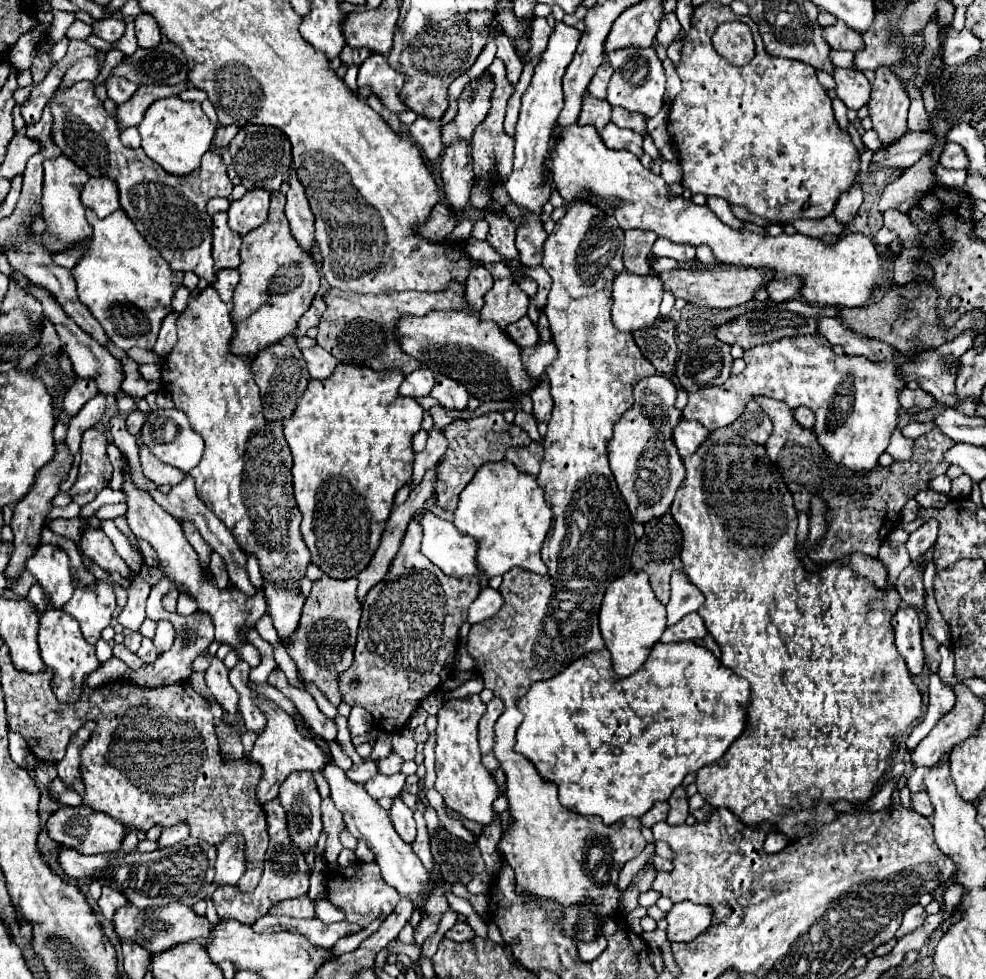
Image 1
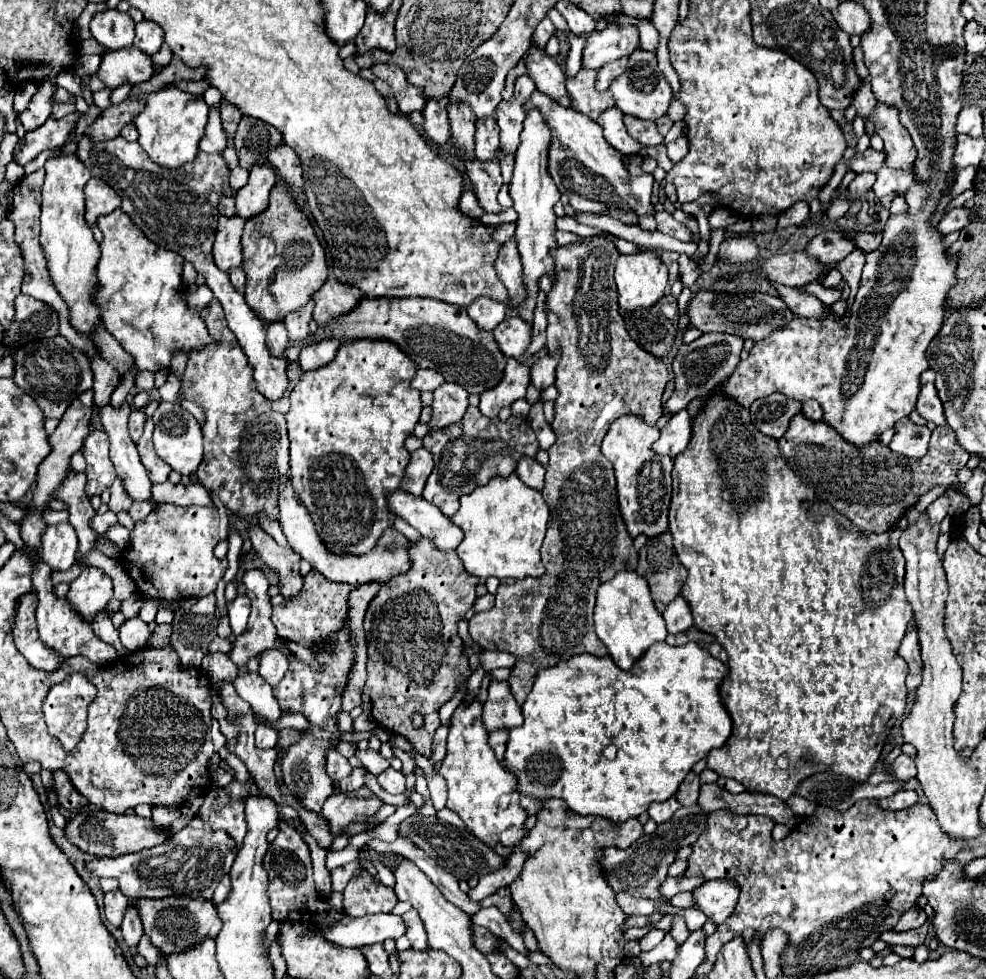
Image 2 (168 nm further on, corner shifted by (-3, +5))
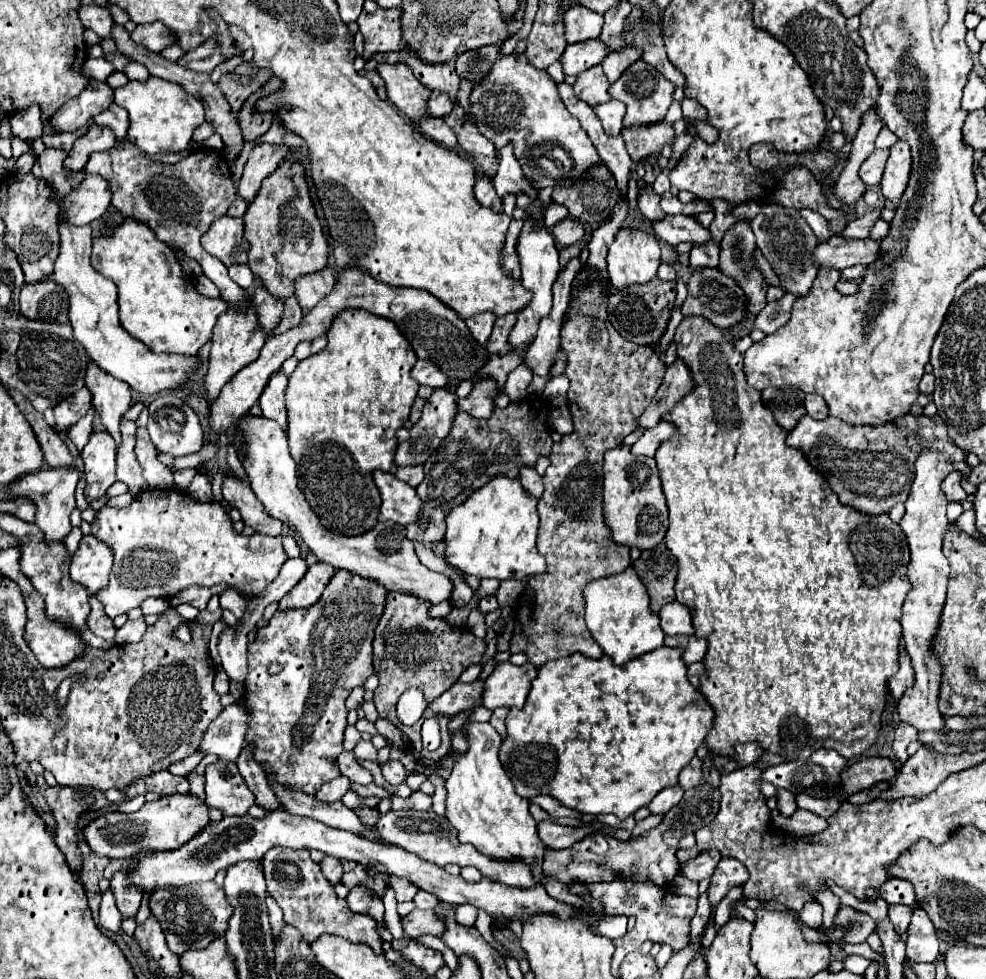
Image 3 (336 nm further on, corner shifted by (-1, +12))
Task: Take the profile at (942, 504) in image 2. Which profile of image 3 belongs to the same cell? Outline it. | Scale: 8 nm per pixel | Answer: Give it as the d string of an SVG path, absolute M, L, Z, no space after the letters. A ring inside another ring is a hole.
M952 472L944 482L942 482L942 490L944 490L944 494L946 494L946 498L948 500L956 500L956 502L962 502L962 500L966 500L966 492L964 492L964 488L962 488L962 472Z

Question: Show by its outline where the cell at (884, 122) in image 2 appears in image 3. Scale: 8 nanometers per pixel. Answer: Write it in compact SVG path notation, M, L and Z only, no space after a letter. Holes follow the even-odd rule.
M900 140L890 148L890 158L886 162L886 170L880 182L884 198L890 200L894 206L898 206L900 196L908 186L908 180L910 180L910 152L908 144Z

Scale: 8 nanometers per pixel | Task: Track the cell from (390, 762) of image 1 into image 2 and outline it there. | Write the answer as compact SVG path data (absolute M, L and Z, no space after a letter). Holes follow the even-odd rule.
M372 749L356 751L356 757L360 759L360 763L362 763L372 775L380 775L384 769L390 767L390 761L384 759L378 751L372 751Z

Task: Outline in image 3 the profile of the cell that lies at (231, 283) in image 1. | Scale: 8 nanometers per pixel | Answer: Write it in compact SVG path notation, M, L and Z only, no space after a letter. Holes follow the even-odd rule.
M234 264L228 268L228 276L240 286L240 288L250 288L254 284L254 274L248 266L240 266L240 264Z

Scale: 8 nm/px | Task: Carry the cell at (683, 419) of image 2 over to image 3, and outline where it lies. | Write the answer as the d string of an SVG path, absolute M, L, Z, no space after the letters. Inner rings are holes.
M660 422L658 426L646 430L646 432L638 438L638 442L632 446L632 454L634 454L634 456L650 456L650 458L652 458L652 456L656 454L658 446L660 446L664 440L668 440L674 432L676 432L676 428L674 428L672 424Z

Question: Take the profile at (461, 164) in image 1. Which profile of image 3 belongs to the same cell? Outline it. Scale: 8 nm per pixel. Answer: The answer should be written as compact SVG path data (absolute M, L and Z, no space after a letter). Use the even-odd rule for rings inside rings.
M402 50L402 60L412 68L414 76L428 86L430 90L440 90L450 94L452 102L456 102L456 92L458 92L458 76L454 70L454 64L428 64L426 60L420 60L416 52Z

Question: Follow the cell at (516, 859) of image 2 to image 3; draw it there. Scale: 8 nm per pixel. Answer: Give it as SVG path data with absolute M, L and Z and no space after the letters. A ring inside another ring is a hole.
M544 820L538 824L538 836L546 844L546 848L552 850L562 850L570 848L572 844L580 842L582 838L594 834L594 826L562 826L552 820Z

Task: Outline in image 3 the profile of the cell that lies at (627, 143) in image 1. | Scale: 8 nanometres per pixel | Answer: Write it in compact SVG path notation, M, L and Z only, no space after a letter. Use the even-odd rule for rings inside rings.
M610 100L610 102L604 102L604 104L596 104L594 106L594 112L596 116L600 118L604 130L610 134L610 136L618 136L620 130L622 130L622 118L624 118L624 104L618 102L618 100Z

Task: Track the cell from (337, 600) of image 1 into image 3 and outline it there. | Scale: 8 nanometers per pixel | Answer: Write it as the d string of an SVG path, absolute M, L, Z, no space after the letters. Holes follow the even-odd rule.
M314 564L314 566L310 566L304 580L300 580L300 584L296 584L288 592L288 596L284 596L280 600L280 610L312 606L316 600L320 600L320 594L326 588L326 584L330 582L330 578L334 576L334 572L336 570L332 568L332 564Z

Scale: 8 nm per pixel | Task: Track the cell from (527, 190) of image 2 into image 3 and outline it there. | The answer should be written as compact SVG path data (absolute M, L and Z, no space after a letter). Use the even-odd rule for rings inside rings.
M530 218L524 220L524 228L522 228L522 234L520 234L520 240L518 240L518 256L520 256L520 264L522 264L522 284L524 284L524 288L528 288L532 292L532 300L518 314L518 322L512 328L512 332L508 336L508 342L510 342L510 348L514 352L520 352L520 356L524 356L526 350L528 350L528 344L532 344L532 340L536 336L538 322L552 308L552 284L556 282L556 276L560 272L560 262L558 262L558 248L556 248L554 236L548 232L546 226L534 230Z

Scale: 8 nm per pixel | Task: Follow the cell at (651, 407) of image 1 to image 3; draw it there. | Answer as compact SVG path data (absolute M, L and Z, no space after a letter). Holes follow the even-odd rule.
M618 446L604 454L604 484L602 484L602 500L604 500L604 520L612 530L612 540L616 544L624 544L628 548L652 550L664 542L664 534L668 530L668 508L662 494L658 468L654 458L636 458L630 454L630 446Z

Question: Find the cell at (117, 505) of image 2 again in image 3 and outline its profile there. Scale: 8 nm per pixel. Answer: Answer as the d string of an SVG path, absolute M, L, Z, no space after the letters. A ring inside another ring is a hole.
M122 422L120 424L120 432L122 432L122 444L118 448L118 470L116 470L116 478L126 482L130 488L130 494L140 494L144 490L148 490L144 478L142 478L142 468L134 456L134 436L136 436L136 424L134 422Z

